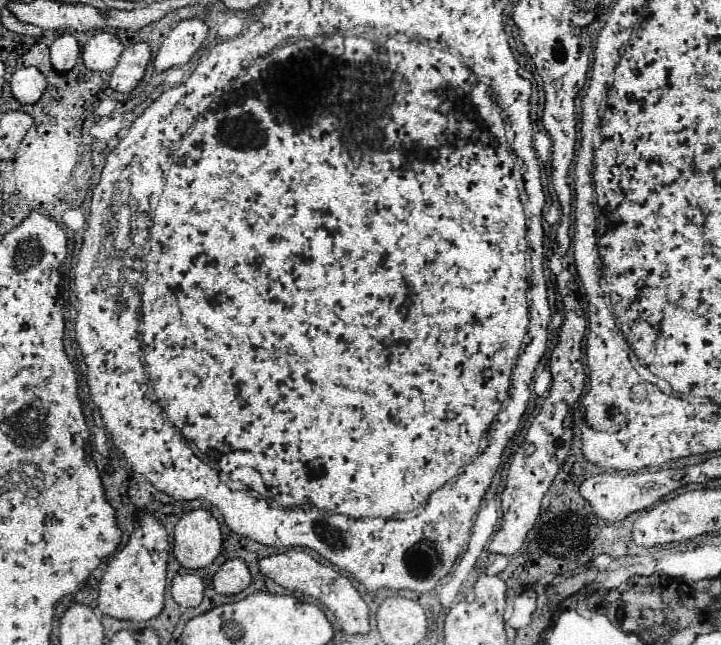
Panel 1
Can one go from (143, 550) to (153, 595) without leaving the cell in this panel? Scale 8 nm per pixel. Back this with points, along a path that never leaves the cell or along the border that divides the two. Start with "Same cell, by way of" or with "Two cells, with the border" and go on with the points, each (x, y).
Same cell, by way of (150, 570)

